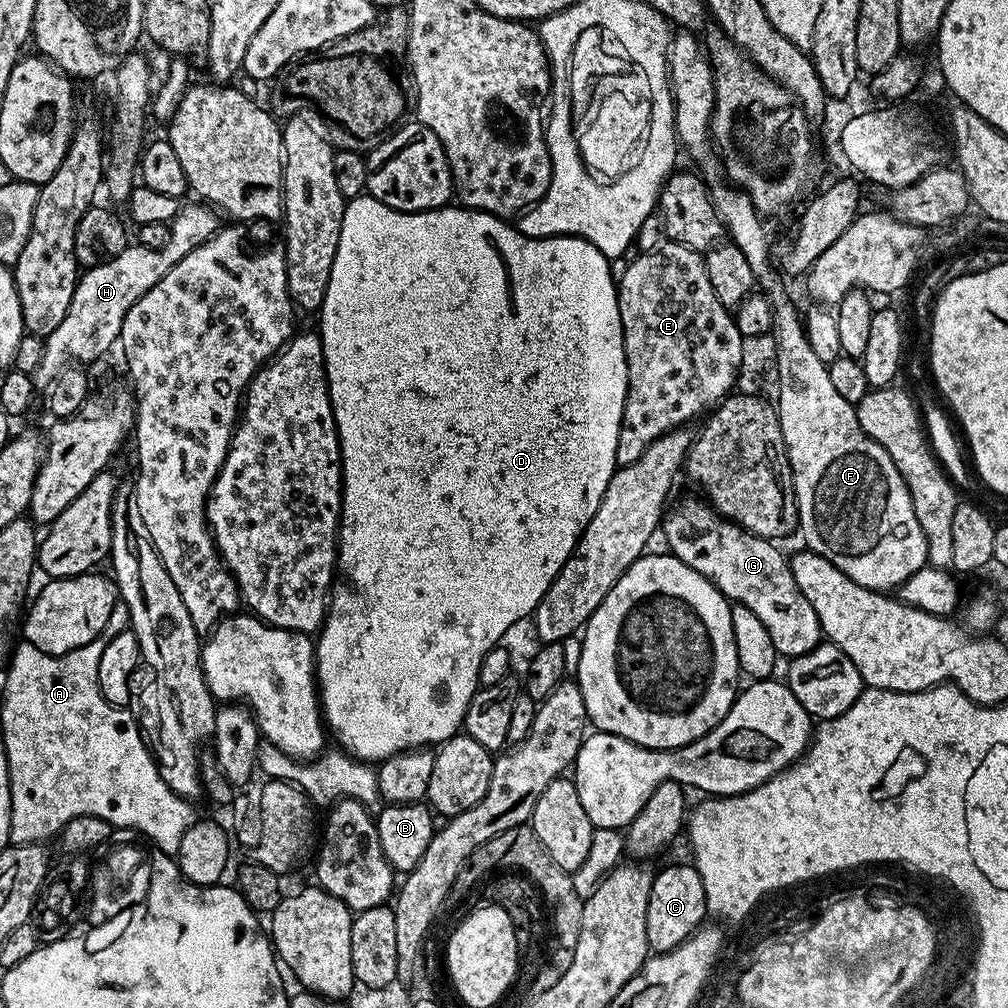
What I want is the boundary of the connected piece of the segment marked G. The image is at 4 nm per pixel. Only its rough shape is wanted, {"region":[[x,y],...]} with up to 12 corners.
{"region":[[688,496],[662,521],[671,555],[750,610],[774,650],[822,643],[773,541]]}

